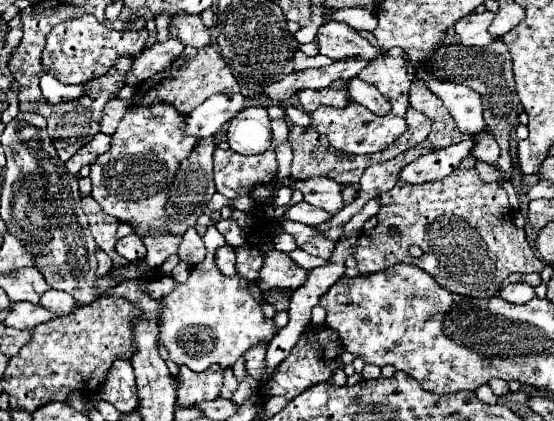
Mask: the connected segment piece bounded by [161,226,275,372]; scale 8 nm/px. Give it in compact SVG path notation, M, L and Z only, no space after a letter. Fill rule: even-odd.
M209 226L207 234L203 236L205 248L207 248L207 256L203 262L195 264L189 272L189 278L185 284L177 284L163 300L163 326L161 326L161 342L165 344L165 348L169 350L169 358L177 364L177 366L187 366L193 372L203 372L213 364L219 364L223 370L231 368L251 346L267 342L273 338L273 330L275 324L273 320L267 320L261 312L259 302L253 298L253 294L249 292L249 280L247 278L239 278L239 276L225 276L221 274L221 270L215 264L215 252L219 246L225 244L225 238L221 236L221 232L215 226Z

